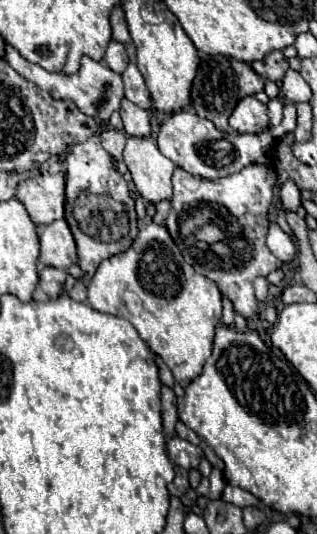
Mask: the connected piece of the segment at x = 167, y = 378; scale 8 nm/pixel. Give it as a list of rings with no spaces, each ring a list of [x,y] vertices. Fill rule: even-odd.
[[[155,356],[155,362],[157,362],[157,368],[159,368],[159,376],[161,376],[161,382],[163,384],[167,384],[169,388],[173,386],[173,382],[175,382],[175,378],[173,378],[173,374],[171,374],[171,370],[167,368],[167,364],[159,358],[159,356]]]

